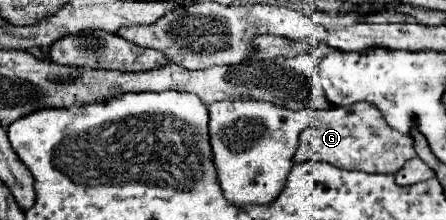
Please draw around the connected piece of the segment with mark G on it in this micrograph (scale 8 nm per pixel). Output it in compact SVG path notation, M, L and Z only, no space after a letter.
M357 102L345 108L317 110L315 122L299 136L299 148L293 156L293 162L327 162L345 170L395 174L409 158L415 156L413 138L409 134L393 130L373 104Z

